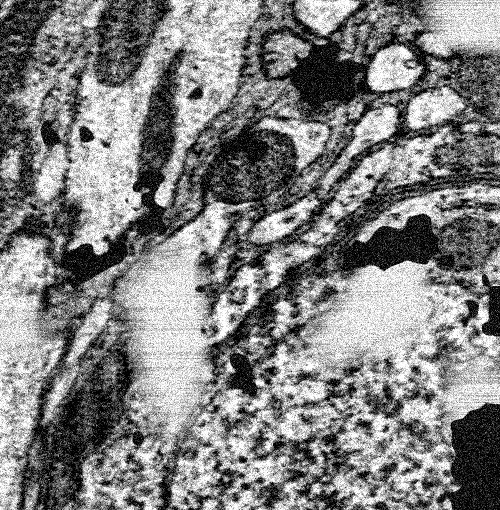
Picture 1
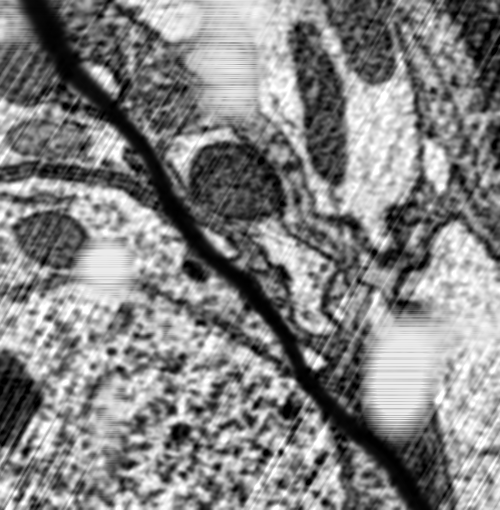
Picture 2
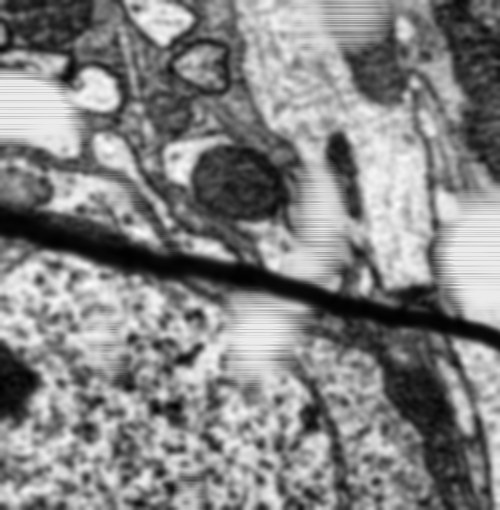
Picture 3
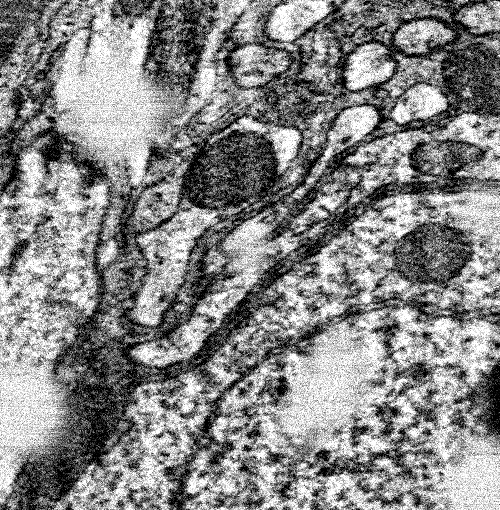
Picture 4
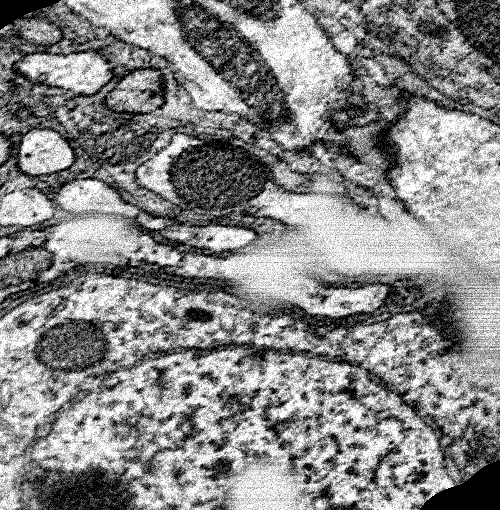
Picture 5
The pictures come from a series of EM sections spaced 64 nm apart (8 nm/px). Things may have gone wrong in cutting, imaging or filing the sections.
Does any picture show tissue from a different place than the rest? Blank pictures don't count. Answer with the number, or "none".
none

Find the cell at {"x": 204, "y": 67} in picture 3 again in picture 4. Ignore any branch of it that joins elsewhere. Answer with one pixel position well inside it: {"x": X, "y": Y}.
{"x": 252, "y": 66}

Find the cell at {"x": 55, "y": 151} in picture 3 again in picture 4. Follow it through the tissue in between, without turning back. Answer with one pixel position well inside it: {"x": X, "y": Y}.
{"x": 423, "y": 101}

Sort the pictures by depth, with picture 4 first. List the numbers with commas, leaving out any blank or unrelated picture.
4, 5, 2, 1, 3

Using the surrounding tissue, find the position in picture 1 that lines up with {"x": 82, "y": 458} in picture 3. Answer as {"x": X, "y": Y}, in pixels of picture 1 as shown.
{"x": 422, "y": 480}

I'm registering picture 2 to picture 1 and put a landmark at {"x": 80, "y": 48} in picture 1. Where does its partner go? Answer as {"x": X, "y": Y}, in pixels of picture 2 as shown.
{"x": 412, "y": 53}

